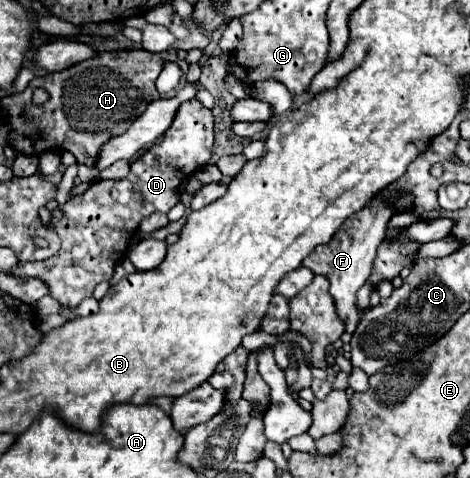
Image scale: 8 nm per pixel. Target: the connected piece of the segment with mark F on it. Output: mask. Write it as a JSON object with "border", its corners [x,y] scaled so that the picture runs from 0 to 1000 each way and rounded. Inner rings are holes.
{"border":[[[789,418],[777,435],[768,435],[764,444],[755,444],[751,452],[743,452],[726,477],[709,490],[709,498],[696,510],[674,515],[662,536],[653,536],[645,544],[645,552],[666,569],[666,573],[687,573],[700,590],[700,615],[709,619],[713,644],[721,665],[734,674],[734,695],[751,699],[760,678],[764,678],[764,640],[760,640],[760,607],[785,586],[789,565],[794,565],[794,548],[802,536],[802,515],[819,502],[819,481],[823,481],[823,464],[840,444],[828,439],[828,427],[819,423],[802,423]]]}

